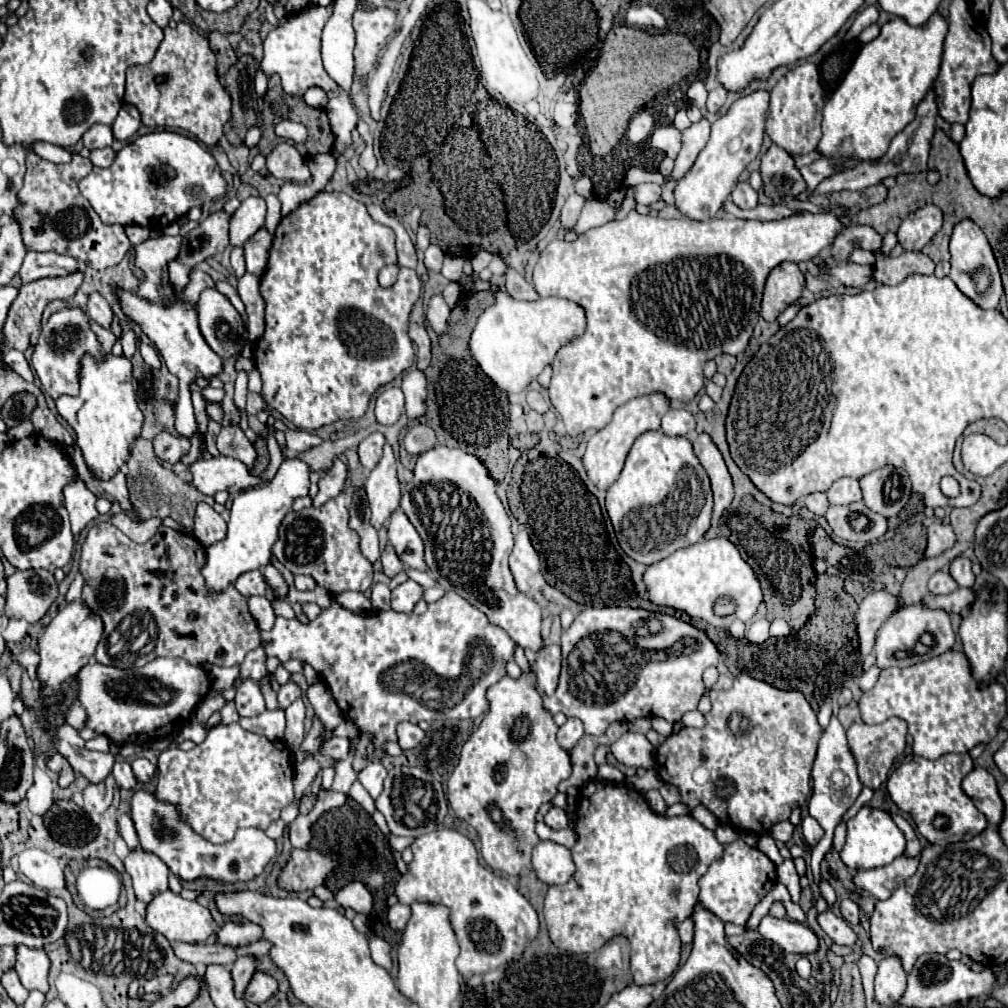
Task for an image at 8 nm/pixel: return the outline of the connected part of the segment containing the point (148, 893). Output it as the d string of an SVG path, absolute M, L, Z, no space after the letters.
M137 847L129 851L129 855L123 859L123 865L133 879L137 899L149 903L157 893L167 889L169 867L165 867L157 855Z

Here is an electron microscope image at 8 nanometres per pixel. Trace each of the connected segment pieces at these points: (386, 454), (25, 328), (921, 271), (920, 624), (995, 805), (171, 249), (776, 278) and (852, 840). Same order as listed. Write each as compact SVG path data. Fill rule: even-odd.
M389 445L383 449L383 457L377 467L371 471L365 483L369 507L371 507L371 525L381 529L389 515L399 507L399 479L395 473L395 457Z
M75 271L75 273L69 273L69 275L63 275L63 277L45 277L45 279L37 279L37 281L31 281L31 283L25 283L21 289L19 289L19 295L17 299L13 301L11 309L9 309L9 315L5 319L5 327L3 327L3 337L5 337L5 347L3 351L7 349L19 349L19 351L25 351L29 347L29 335L33 331L39 331L41 327L41 313L45 309L45 305L53 299L63 299L67 301L69 297L75 295L75 291L79 289L79 285L83 283L83 271Z
M905 251L899 257L877 255L875 279L885 285L897 285L909 275L933 275L933 261L921 251Z
M911 605L911 607L903 607L901 611L897 611L893 617L889 617L885 621L885 625L881 627L881 631L877 633L877 643L875 643L875 655L877 655L877 665L881 669L887 667L909 667L921 661L927 661L935 655L941 655L945 651L949 651L955 645L955 633L951 629L951 621L949 615L945 611L931 611L925 609L921 605ZM923 633L931 633L933 635L933 645L927 653L917 653L917 641Z
M975 767L965 779L963 779L963 791L971 797L975 807L987 817L987 821L995 827L1003 821L1003 799L997 791L997 783L993 775L989 775L985 769Z
M161 235L157 239L145 239L143 243L135 245L135 267L143 271L143 279L139 285L139 295L155 301L155 303L165 303L169 289L163 287L165 279L165 267L169 259L177 257L181 245L181 235L169 237Z
M795 263L777 265L769 273L765 283L761 317L765 321L775 321L787 305L795 303L801 297L803 285L805 285L805 277Z
M861 807L855 817L847 821L847 839L841 849L841 861L851 869L851 871L863 871L863 869L873 869L873 867L883 867L889 865L895 857L899 857L905 851L905 837L901 829L895 825L891 815L881 809L873 807Z

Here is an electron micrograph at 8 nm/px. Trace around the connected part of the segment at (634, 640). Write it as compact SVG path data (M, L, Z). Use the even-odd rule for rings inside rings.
M587 607L583 613L577 615L573 625L563 631L561 637L561 649L563 649L563 669L559 677L559 685L555 695L543 695L543 709L551 715L563 713L567 717L577 717L585 725L587 735L603 735L609 723L613 721L635 721L637 717L663 717L671 723L679 721L685 713L695 711L697 703L705 691L703 687L703 671L711 665L717 665L719 661L719 649L717 645L707 637L703 629L697 629L695 625L667 615L667 613L655 613L645 609L633 609L633 607ZM593 633L619 633L623 641L631 645L631 659L629 663L607 663L607 649L593 651Z

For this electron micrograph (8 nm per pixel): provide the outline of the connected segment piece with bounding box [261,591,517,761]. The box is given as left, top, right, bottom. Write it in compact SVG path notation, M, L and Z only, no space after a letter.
M447 591L445 597L441 597L437 603L431 603L423 615L397 613L397 611L375 611L373 615L359 615L359 613L353 613L353 611L341 607L335 601L335 597L333 597L331 607L323 609L323 613L315 621L311 621L307 625L301 623L299 619L277 617L275 625L273 625L273 631L261 631L261 645L263 645L263 649L265 649L267 655L277 657L281 663L285 663L287 659L303 659L303 661L307 661L325 679L325 683L329 685L329 689L331 689L331 693L333 693L333 697L335 697L341 713L359 729L361 735L369 733L373 737L373 745L375 745L373 757L377 761L381 761L385 757L383 743L387 743L387 741L397 743L397 731L395 729L397 729L397 725L401 721L419 723L419 721L437 721L437 719L477 719L479 715L483 715L489 709L487 689L507 675L507 663L515 661L515 649L517 649L517 645L513 643L513 639L509 639L509 635L501 627L489 623L487 615L483 611L479 611L477 607L473 607L467 599L463 599L455 591Z

